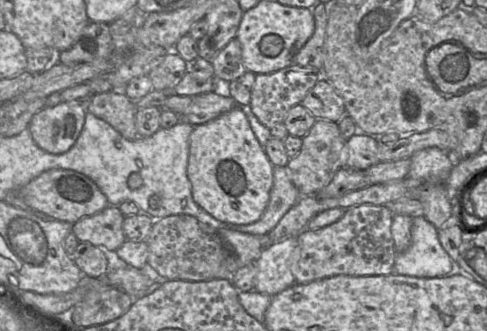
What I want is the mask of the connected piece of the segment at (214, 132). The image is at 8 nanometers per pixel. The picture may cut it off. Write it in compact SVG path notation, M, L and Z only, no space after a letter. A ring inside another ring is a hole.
M240 106L194 126L190 134L187 176L192 185L192 197L218 221L236 225L256 222L269 203L273 168L250 127L245 109Z

